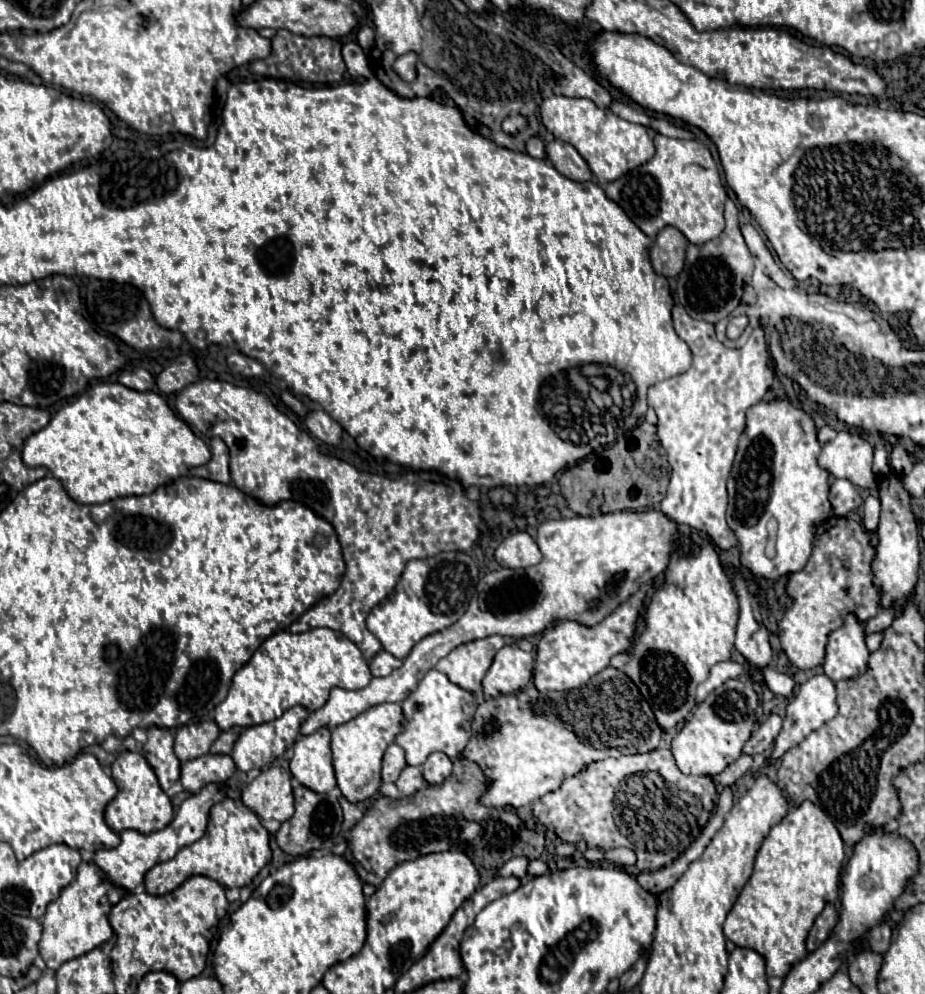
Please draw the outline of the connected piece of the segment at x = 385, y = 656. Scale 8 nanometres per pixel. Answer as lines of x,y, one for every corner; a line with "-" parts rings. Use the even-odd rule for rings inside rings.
380,651
372,661
370,661
370,671
374,677
386,677
390,675
394,669
398,669
402,665
400,659
396,659
394,655
390,655
388,651

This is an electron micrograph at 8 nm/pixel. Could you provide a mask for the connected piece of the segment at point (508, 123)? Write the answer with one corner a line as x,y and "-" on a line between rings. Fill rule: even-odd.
512,115
512,117
506,117
506,119
504,119
502,129
504,129
504,133
508,133
508,135
516,135
516,133
522,131
526,125
528,125
528,119
526,119
524,115

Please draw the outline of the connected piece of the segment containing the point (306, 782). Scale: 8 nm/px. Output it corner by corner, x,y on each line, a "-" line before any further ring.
322,727
312,735
300,735
296,739
290,757
290,773
298,783
316,793
328,793
336,787
330,729

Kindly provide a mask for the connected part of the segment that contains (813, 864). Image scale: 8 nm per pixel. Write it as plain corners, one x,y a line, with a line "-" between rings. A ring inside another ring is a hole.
804,801
802,805
790,809
788,815
778,825
774,825
764,839
754,863
754,873
726,917
724,935
738,947
758,951
766,959
768,977
786,977
792,965
806,957
804,943
814,919
826,903
834,903
840,895
840,871
844,857
844,841
828,815
822,813
822,809
818,809
810,801

